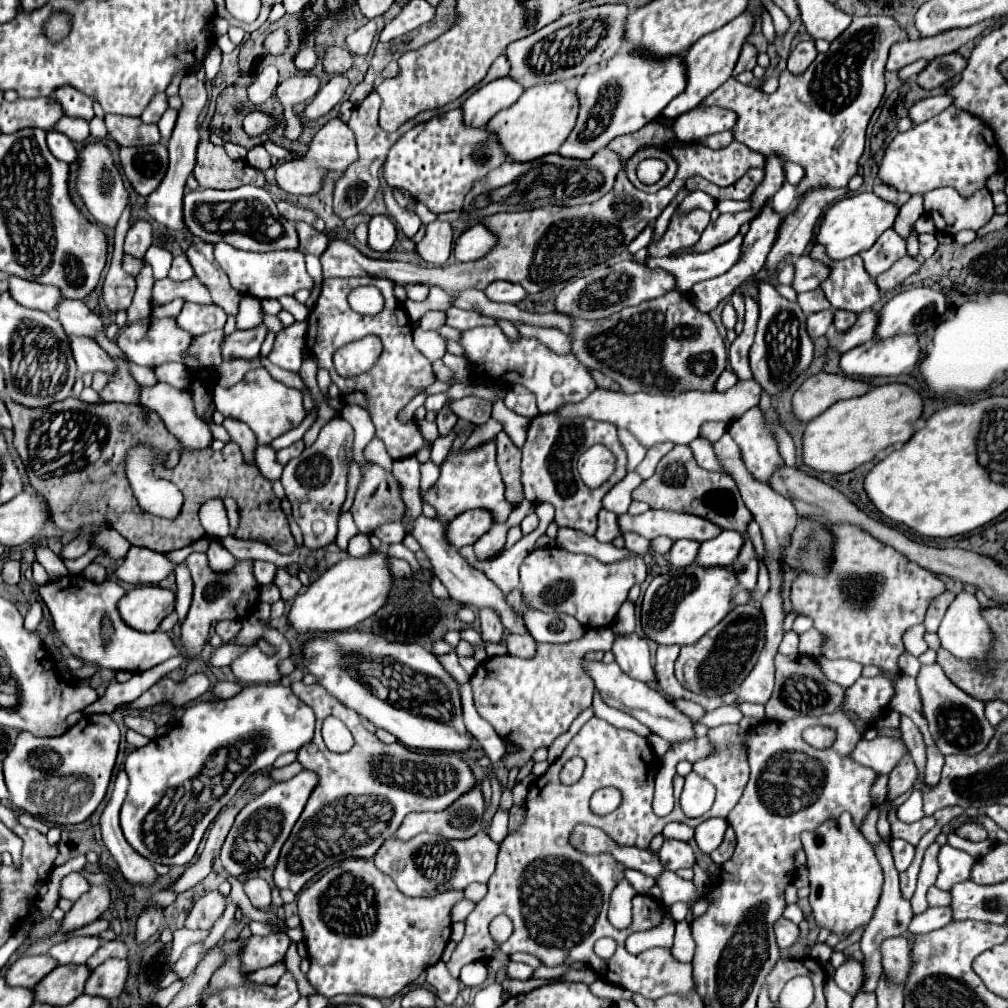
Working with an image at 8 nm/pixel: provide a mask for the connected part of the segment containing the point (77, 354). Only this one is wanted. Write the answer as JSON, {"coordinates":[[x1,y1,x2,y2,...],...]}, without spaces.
{"coordinates":[[69,335,69,345,71,345,71,351,73,351,75,363,79,367,79,373,95,373,95,371,107,371,107,375,113,373,113,369,115,369,113,361,95,343,95,339]]}

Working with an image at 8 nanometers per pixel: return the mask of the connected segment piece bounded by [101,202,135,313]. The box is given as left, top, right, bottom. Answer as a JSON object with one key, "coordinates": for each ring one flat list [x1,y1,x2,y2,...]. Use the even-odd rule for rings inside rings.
{"coordinates":[[130,202,123,211,117,227,115,227,113,259,111,259,111,267,109,267,109,271,105,275,105,281,103,281,103,287,101,287,103,303,113,313,117,313,121,309,127,309,131,305,131,299,133,299,133,293,135,293,135,279,121,269,123,239,125,239,125,233,129,229,129,219,131,219]]}

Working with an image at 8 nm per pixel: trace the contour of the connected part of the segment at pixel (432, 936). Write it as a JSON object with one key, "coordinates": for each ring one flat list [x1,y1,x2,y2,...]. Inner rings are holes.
{"coordinates":[[349,859,349,861,343,861,341,865,333,867,331,871,327,871,323,877,319,877,317,881,313,881,307,889,303,889,299,893,299,917,301,917,301,927,303,927,303,939,305,939,305,945,307,945,307,957,311,961,311,969,307,973,307,979,309,983,313,985,313,989,323,995,323,997,335,997,335,995,369,995,369,997,377,997,377,999,383,999,383,997,393,997,397,993,401,993,407,985,411,985,423,971,427,971,427,967,435,965,439,959,441,959,441,953,451,937,451,909,455,907,457,901,461,901,465,897,465,891,445,891,445,893,439,893,435,897,407,897,403,895,393,879,385,873,381,873,375,863,371,859,367,861,361,861,361,859]]}

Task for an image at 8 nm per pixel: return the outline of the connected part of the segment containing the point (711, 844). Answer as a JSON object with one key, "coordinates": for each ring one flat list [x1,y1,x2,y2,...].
{"coordinates":[[709,819,703,821,701,825,697,825,695,829,695,841,699,845,701,851,713,851,717,849,717,845,721,845,723,835,727,829,727,821,725,819]]}

